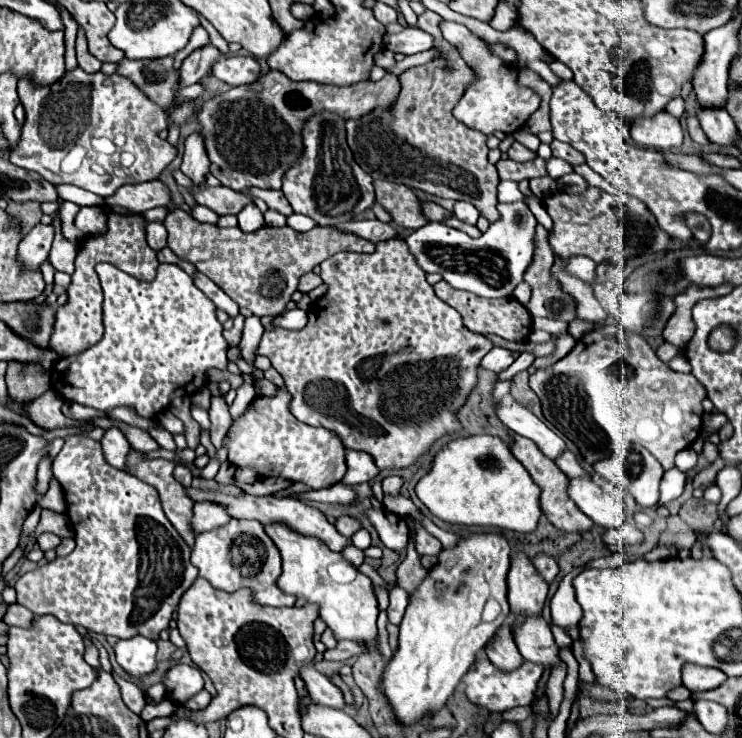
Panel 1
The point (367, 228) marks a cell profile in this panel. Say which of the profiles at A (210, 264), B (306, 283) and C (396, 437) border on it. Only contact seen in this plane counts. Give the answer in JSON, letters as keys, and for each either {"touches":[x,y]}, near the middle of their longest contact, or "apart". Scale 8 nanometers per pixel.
{"A":{"touches":[355,234]},"B":"apart","C":{"touches":[385,239]}}

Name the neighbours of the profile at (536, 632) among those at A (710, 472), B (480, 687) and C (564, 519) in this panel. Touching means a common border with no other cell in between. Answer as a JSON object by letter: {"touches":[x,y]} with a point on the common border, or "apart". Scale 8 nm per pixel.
{"A":"apart","B":{"touches":[534,662]},"C":"apart"}

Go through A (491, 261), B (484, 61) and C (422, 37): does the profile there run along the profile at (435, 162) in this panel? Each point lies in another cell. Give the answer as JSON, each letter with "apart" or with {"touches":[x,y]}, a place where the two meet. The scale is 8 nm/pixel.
{"A":{"touches":[497,212]},"B":{"touches":[467,87]},"C":{"touches":[429,34]}}

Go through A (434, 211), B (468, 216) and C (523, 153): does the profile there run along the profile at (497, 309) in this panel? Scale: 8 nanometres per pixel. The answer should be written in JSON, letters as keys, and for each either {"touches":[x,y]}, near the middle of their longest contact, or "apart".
{"A":"apart","B":"apart","C":"apart"}

